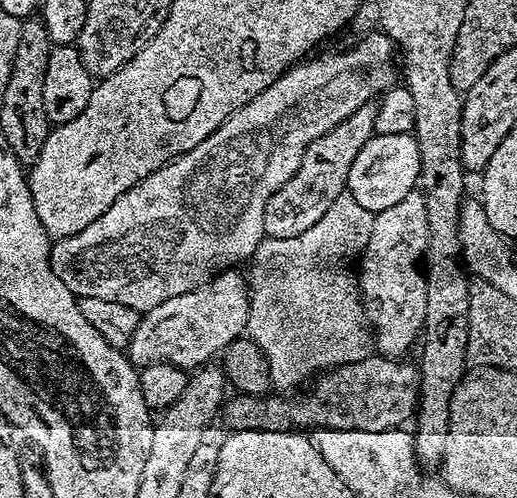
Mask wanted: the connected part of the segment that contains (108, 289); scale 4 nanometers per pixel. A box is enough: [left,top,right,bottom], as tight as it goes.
[49,29,399,313]

